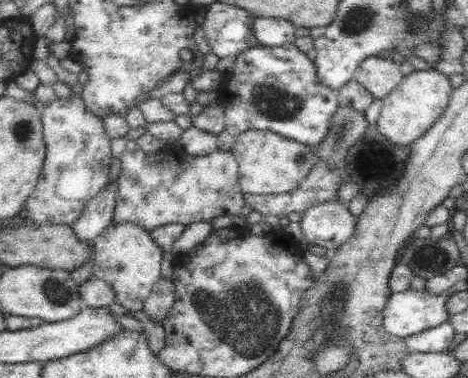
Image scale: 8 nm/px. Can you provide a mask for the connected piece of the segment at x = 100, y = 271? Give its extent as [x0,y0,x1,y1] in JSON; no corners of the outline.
[92,223,162,311]

